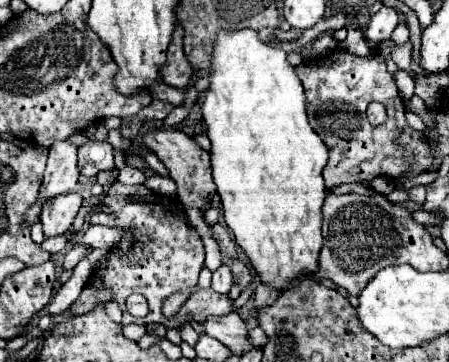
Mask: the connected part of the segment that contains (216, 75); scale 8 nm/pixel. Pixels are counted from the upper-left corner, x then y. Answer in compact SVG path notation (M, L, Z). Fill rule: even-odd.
M252 28L222 30L212 42L210 86L202 94L202 120L212 142L210 162L222 198L224 220L262 282L282 290L290 288L290 280L298 274L310 274L318 268L318 252L322 248L322 204L326 198L322 170L328 162L328 148L310 128L306 116L302 82L286 56L284 50L262 42Z

